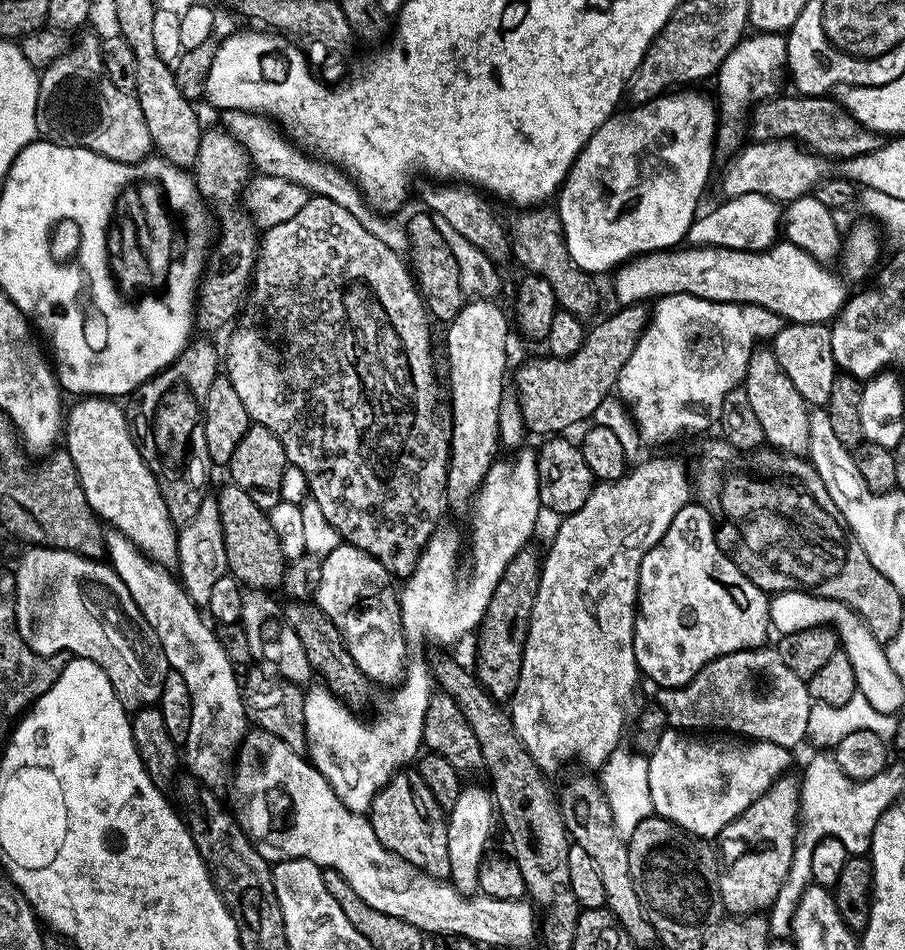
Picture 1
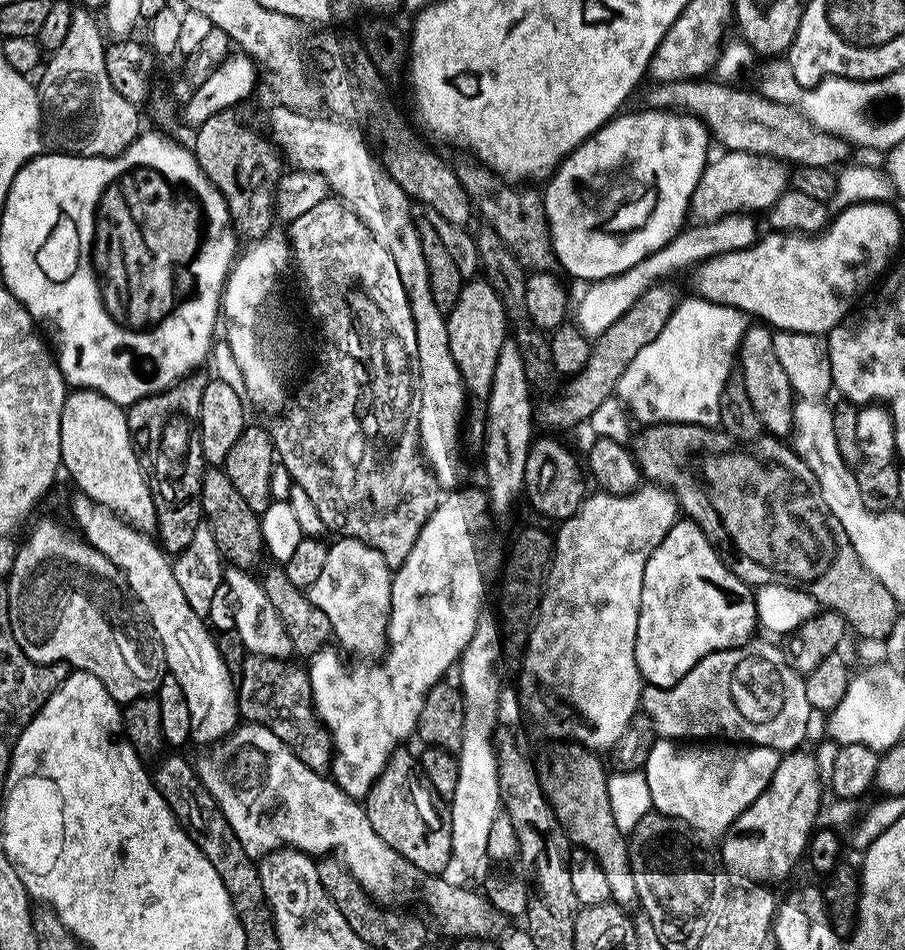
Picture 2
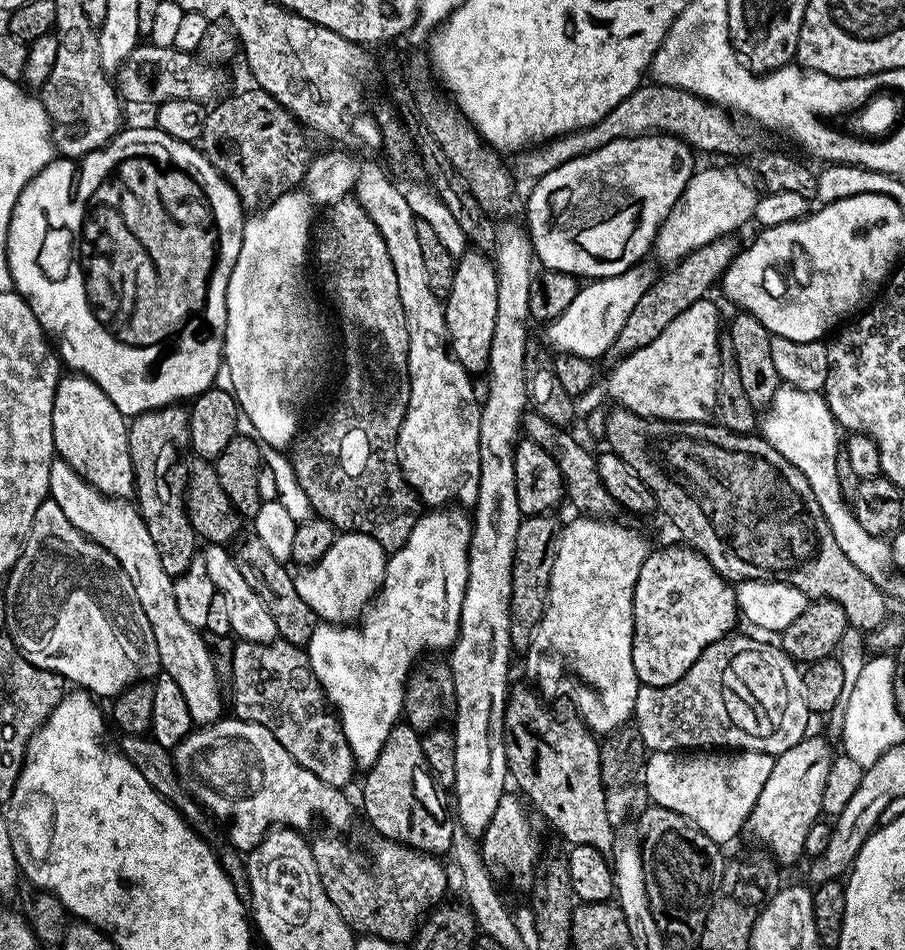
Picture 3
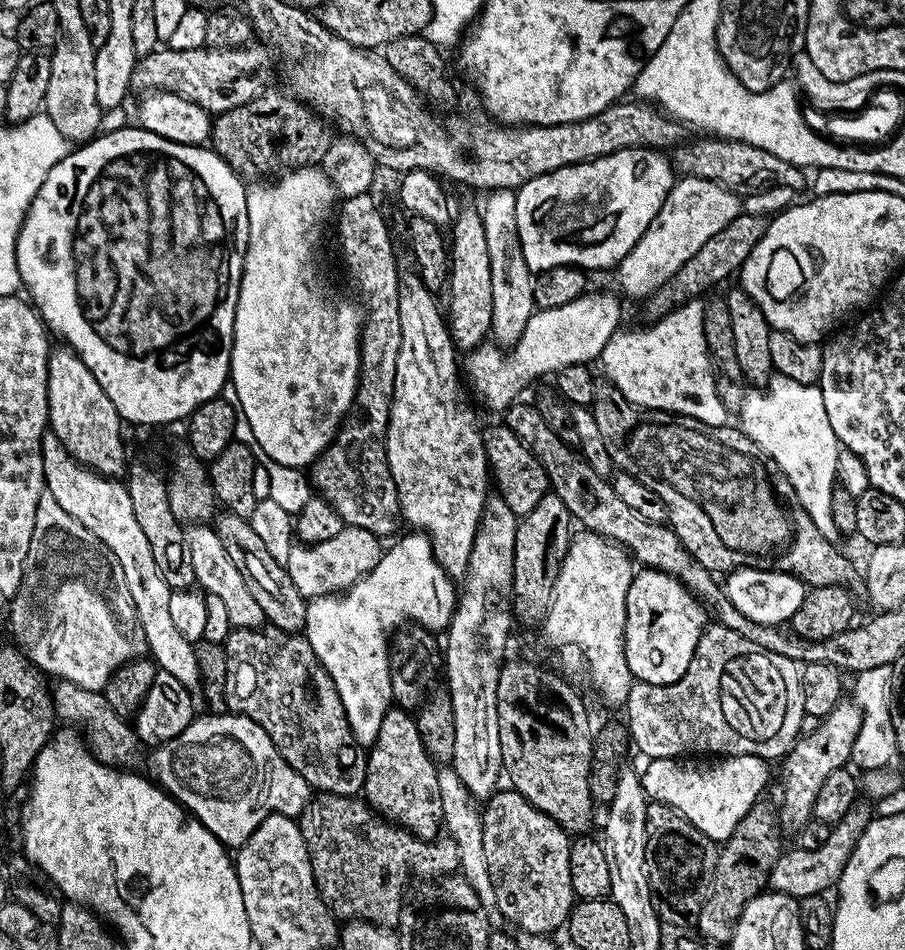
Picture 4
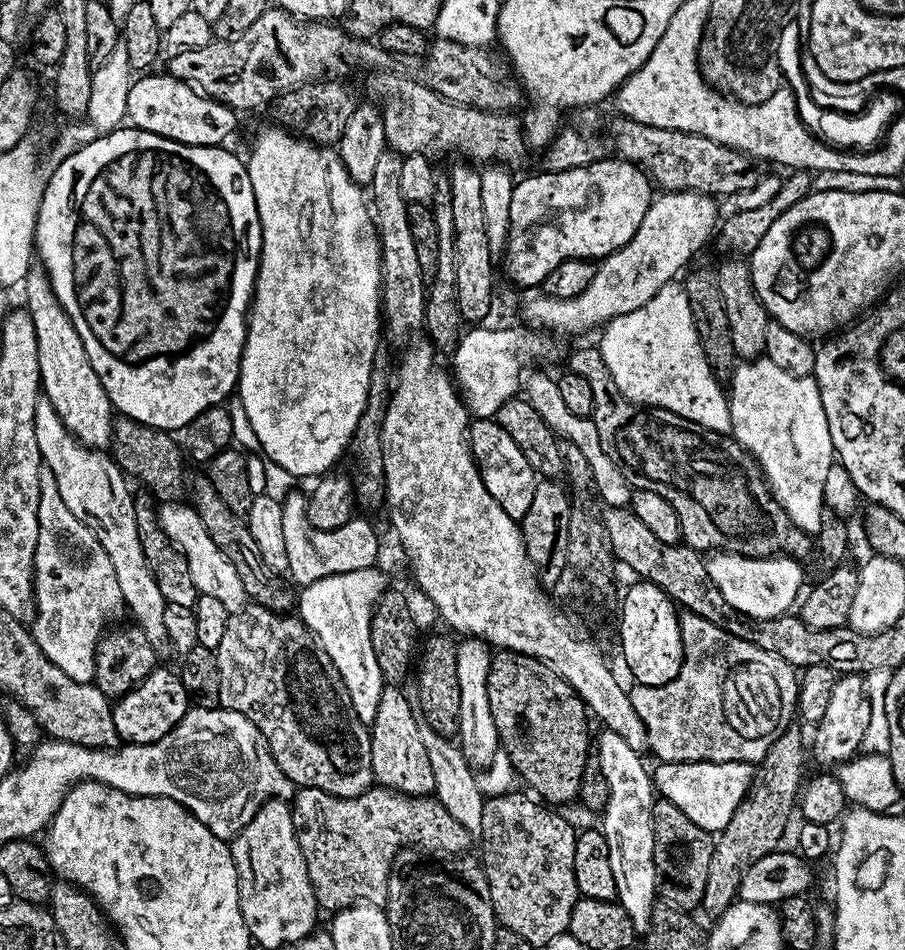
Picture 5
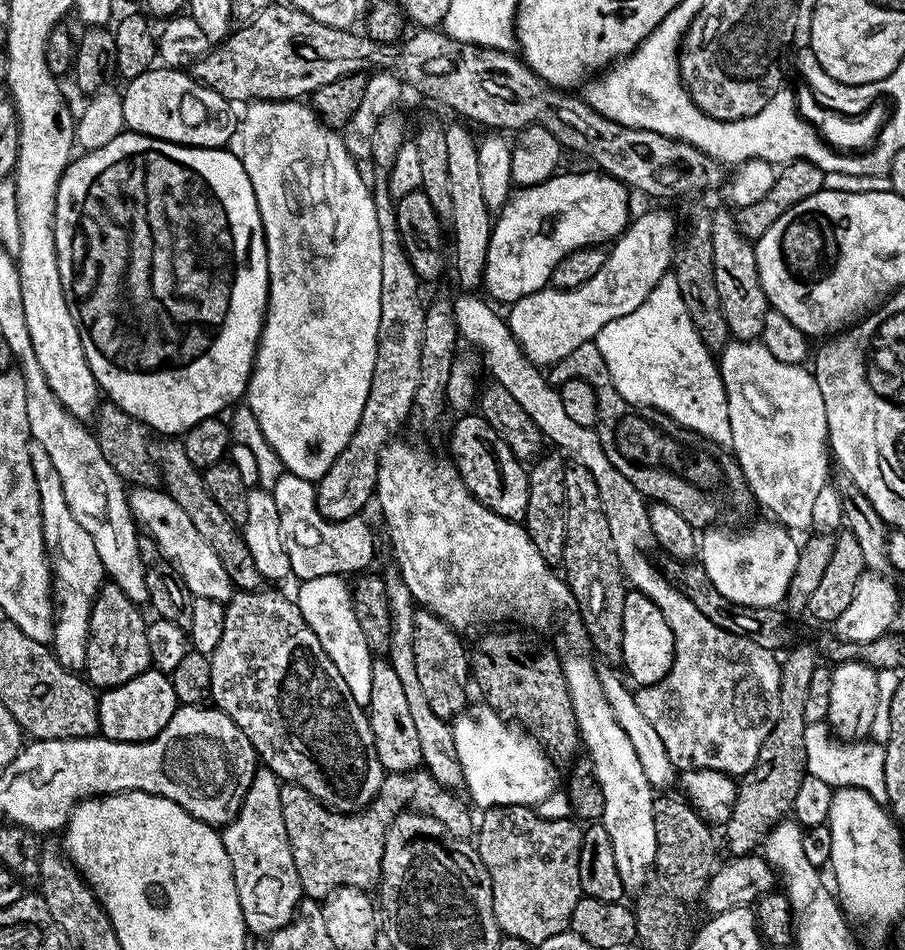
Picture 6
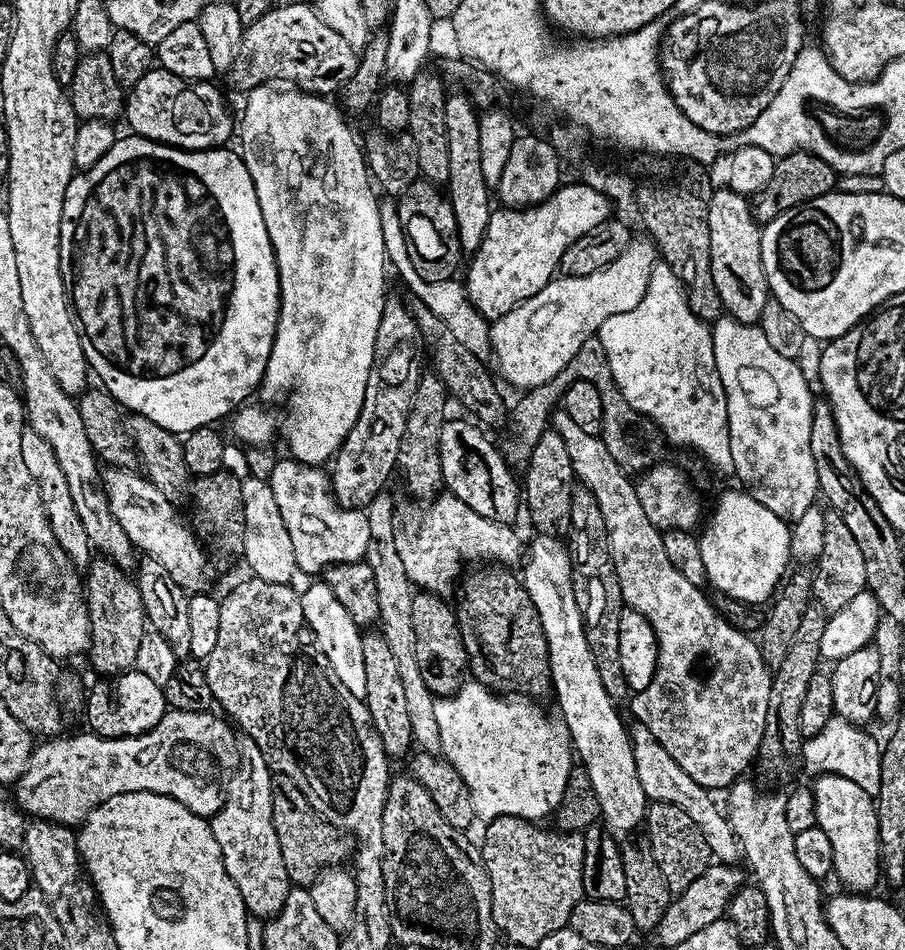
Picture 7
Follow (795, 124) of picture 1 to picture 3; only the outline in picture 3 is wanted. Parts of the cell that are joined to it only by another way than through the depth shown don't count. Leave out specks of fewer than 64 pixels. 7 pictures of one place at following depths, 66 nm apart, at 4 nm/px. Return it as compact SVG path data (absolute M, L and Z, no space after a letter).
M655 82L641 83L634 89L606 118L594 122L589 128L579 128L577 132L568 132L534 148L529 148L517 155L515 175L521 181L535 182L542 179L550 170L558 170L566 162L579 156L606 146L606 142L614 142L627 136L646 136L649 134L667 134L685 140L696 150L717 152L720 156L744 156L752 148L752 140L731 120L729 113L718 104L709 104L701 96L687 92L681 88L671 88Z

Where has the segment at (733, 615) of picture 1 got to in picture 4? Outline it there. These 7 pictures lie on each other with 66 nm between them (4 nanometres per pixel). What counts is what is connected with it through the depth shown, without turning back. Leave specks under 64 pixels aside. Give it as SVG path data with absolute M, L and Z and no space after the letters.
M641 567L626 594L624 657L641 684L673 684L686 674L706 627L705 605L678 578L657 568Z

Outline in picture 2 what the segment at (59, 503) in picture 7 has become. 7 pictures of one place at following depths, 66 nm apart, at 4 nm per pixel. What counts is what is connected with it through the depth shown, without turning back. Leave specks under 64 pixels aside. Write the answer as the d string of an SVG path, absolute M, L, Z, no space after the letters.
M40 520L36 525L34 524L31 525L31 528L33 528L32 533L28 536L28 541L17 550L16 557L12 560L12 573L6 577L8 586L8 621L18 646L35 664L58 664L63 662L68 665L69 669L94 674L94 678L98 678L98 682L102 682L102 686L106 686L110 698L114 698L117 704L121 706L134 702L134 698L142 698L143 696L159 693L160 684L164 681L168 672L168 663L164 657L162 642L158 638L154 626L148 621L148 614L144 611L144 607L140 605L138 598L130 590L123 572L118 570L118 566L114 566L114 562L110 562L110 558L106 558L98 550L91 548L83 539L77 538L75 540L58 521Z

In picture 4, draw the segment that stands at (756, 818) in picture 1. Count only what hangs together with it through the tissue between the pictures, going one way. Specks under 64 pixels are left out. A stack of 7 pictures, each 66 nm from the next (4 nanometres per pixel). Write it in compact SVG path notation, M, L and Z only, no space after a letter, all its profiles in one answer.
M845 698L830 710L830 714L819 721L813 732L805 731L800 739L792 745L788 755L783 757L784 773L780 780L780 800L778 815L785 829L798 830L807 820L813 819L814 804L822 784L833 772L845 767L851 761L855 739L862 726L863 714L856 701Z

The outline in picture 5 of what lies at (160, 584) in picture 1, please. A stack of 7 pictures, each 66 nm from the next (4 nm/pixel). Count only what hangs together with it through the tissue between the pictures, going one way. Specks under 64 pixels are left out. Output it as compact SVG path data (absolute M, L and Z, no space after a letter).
M43 398L36 401L34 438L38 438L43 467L49 468L54 474L54 482L58 482L58 494L62 494L62 502L66 502L70 514L74 514L74 518L78 518L78 522L85 524L96 535L98 542L102 542L102 550L110 554L110 562L114 562L114 574L118 574L118 586L122 586L122 598L127 611L130 616L132 612L136 619L133 621L144 631L153 646L160 646L166 635L166 605L138 538L136 502L133 493L128 493L129 481L125 473L120 471L120 465L111 455L78 443L58 418L54 406L50 406L50 402Z

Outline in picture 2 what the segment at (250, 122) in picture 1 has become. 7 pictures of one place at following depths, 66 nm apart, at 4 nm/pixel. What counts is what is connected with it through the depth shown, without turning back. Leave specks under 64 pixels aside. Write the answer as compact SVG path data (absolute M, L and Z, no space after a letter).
M276 106L268 120L272 127L271 139L283 159L292 163L290 165L293 169L317 172L324 176L328 180L329 189L344 201L351 212L358 214L370 234L374 234L374 238L378 238L378 242L390 250L390 258L394 258L394 266L402 277L402 286L406 286L410 314L414 314L414 375L418 381L416 417L420 431L420 451L437 485L444 490L455 489L460 480L460 444L462 448L466 389L454 362L454 354L450 354L445 313L440 311L438 302L434 302L434 294L430 294L430 273L426 270L426 257L422 254L422 242L418 238L416 220L412 216L413 201L409 200L402 186L390 178L377 153L370 147L365 133L355 123L329 118L327 115L315 116Z

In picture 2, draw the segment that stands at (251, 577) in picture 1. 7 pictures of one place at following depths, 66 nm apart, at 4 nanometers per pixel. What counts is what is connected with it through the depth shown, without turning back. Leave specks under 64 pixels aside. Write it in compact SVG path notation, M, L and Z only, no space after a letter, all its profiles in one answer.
M212 466L205 471L199 501L206 527L214 534L214 542L218 542L218 550L225 561L234 568L255 569L260 556L265 555L260 517L242 502L242 494L234 490L234 482L230 482L223 467Z

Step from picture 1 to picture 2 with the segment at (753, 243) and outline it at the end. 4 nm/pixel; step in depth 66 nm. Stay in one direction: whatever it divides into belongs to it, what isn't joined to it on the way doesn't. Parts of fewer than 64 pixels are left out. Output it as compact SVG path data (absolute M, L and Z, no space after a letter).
M736 213L722 219L694 224L694 227L683 229L662 250L648 255L637 266L632 266L622 275L611 276L610 279L593 281L582 296L577 308L574 308L574 322L578 329L588 338L598 338L609 329L645 293L659 280L668 278L674 270L682 270L686 266L695 267L701 261L722 253L746 249L758 238L755 217L749 213Z

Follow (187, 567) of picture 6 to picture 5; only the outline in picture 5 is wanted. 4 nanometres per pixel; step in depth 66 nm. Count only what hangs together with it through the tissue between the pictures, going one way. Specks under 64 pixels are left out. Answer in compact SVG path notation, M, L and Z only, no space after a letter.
M164 502L159 505L158 515L162 530L168 536L169 545L180 549L190 566L190 578L194 578L194 586L197 593L204 594L209 591L208 580L216 580L210 588L211 595L226 606L229 614L240 612L249 603L246 590L242 587L242 578L238 578L238 570L234 570L230 558L222 554L218 546L214 546L214 538L206 530L202 518L196 513L196 509L188 502Z

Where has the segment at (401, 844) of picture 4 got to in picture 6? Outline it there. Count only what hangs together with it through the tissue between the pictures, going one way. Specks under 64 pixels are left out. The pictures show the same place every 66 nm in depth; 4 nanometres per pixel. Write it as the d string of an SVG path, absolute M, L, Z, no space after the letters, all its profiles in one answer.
M424 768L410 772L387 773L380 793L372 799L366 808L358 812L335 812L328 808L318 798L314 798L302 786L287 782L279 785L280 801L282 802L282 822L286 822L286 834L290 838L290 850L294 854L294 866L298 870L298 878L303 895L309 901L320 902L323 896L331 894L335 888L372 888L380 882L380 867L384 853L384 839L390 825L397 816L405 811L407 800L420 800L419 807L434 818L438 818L446 826L446 830L459 840L469 841L476 830L475 817L468 809L460 805L458 794L445 786L440 785Z

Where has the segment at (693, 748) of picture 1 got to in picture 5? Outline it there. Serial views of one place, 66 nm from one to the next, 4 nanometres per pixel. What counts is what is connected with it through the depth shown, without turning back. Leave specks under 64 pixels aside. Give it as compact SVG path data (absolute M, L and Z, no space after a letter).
M699 760L693 764L657 763L654 768L654 788L663 799L669 800L690 822L694 822L702 831L719 834L726 822L734 818L734 810L744 800L754 779L753 765L742 762L706 762Z

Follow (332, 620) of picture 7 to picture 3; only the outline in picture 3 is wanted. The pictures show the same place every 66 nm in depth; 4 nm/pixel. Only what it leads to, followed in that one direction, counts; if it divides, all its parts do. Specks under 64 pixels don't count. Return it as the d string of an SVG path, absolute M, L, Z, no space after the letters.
M428 510L428 513L425 511L410 530L410 538L406 538L403 546L395 549L388 556L388 570L384 573L384 583L381 584L380 591L376 593L374 603L363 613L358 626L337 626L331 622L317 623L316 629L312 631L312 637L309 638L306 645L310 666L322 686L324 695L328 697L329 705L334 709L336 715L340 717L340 725L346 734L346 742L352 751L353 761L359 767L361 764L361 769L364 770L371 768L372 763L378 758L378 754L382 754L382 746L386 742L386 738L390 738L390 730L401 719L404 711L404 685L408 682L408 673L412 671L417 663L418 657L416 655L419 652L436 654L439 653L436 652L439 648L444 648L444 650L451 649L456 642L456 635L460 633L460 615L462 614L462 602L466 594L466 582L468 581L468 547L472 542L472 526L467 515L464 517L460 512L448 511L452 510Z

